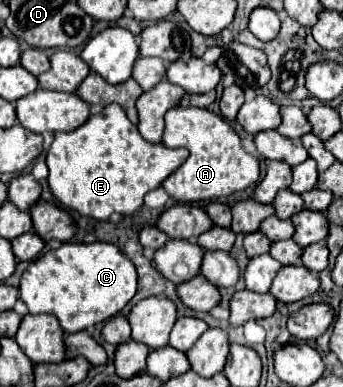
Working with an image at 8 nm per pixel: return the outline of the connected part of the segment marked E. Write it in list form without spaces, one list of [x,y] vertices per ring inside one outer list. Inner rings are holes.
[[[108,105],[102,113],[90,115],[78,129],[54,133],[54,141],[46,153],[46,165],[50,169],[48,183],[54,197],[64,207],[84,217],[106,221],[110,213],[136,213],[144,203],[144,195],[160,187],[186,157],[188,149],[168,149],[162,143],[144,141],[122,107]]]

